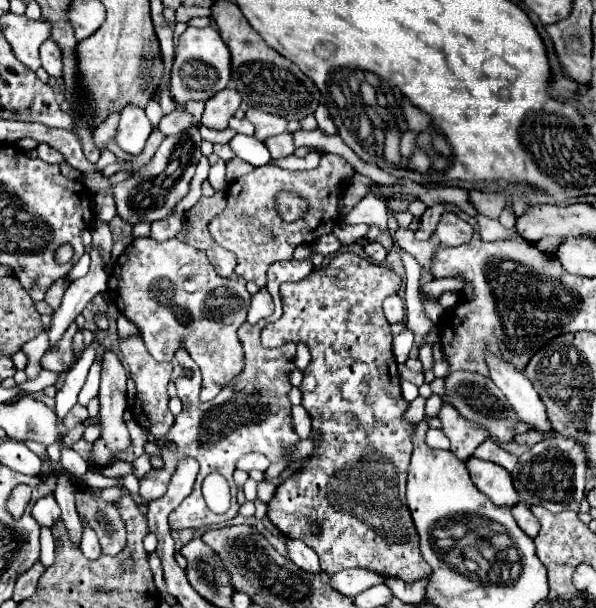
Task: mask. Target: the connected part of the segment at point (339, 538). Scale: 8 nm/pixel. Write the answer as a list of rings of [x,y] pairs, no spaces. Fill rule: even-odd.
[[[338,253],[328,265],[314,269],[302,281],[280,285],[284,313],[278,321],[268,323],[260,334],[264,347],[276,348],[289,342],[304,343],[312,355],[298,389],[302,393],[302,407],[312,419],[310,437],[316,439],[316,445],[308,463],[276,487],[274,497],[268,503],[268,519],[288,539],[302,539],[308,547],[312,547],[320,557],[320,569],[330,575],[362,567],[384,577],[418,581],[428,577],[432,571],[422,559],[416,527],[404,497],[414,423],[404,419],[408,401],[400,391],[398,363],[394,361],[390,349],[390,323],[382,313],[382,301],[388,295],[398,293],[400,285],[402,279],[392,269],[374,265],[354,253]],[[314,521],[320,525],[320,537],[312,535]]]

